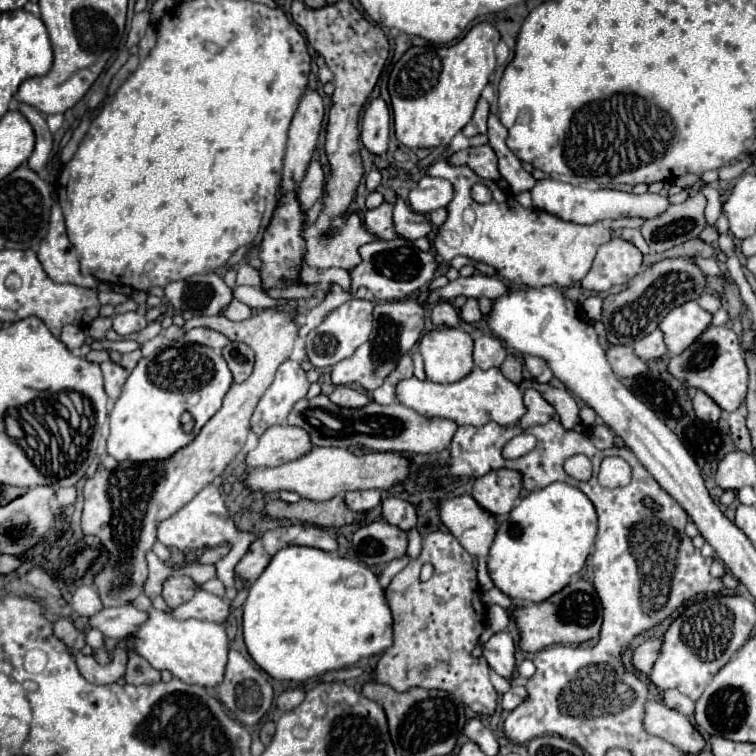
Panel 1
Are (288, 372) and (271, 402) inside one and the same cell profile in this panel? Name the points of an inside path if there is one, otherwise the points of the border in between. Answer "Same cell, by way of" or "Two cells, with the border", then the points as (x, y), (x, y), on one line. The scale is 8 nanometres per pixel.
Same cell, by way of (280, 389), (266, 398)

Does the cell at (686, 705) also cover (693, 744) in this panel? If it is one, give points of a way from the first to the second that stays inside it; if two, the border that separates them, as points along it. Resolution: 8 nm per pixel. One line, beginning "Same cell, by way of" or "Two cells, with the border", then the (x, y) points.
Two cells, with the border (661, 699), (672, 710), (681, 712), (684, 716), (689, 717)

